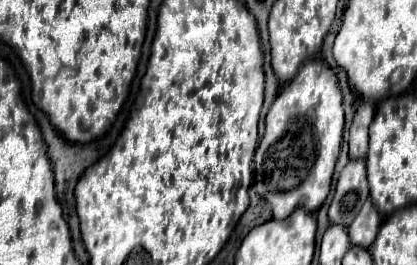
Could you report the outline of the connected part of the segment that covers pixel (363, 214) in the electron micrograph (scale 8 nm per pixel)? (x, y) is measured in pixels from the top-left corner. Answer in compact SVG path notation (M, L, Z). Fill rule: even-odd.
M367 199L363 203L359 215L349 225L349 239L351 239L351 243L369 247L373 243L377 231L379 231L379 223L381 223L381 213L375 209L371 199Z

